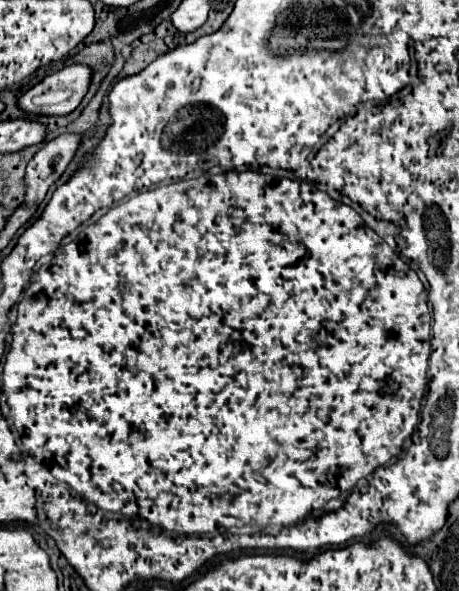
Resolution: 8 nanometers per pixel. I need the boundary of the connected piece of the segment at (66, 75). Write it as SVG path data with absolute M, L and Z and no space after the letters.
M86 64L66 66L34 88L30 88L18 102L18 106L26 112L34 114L52 114L66 116L76 110L86 96L92 82L92 68Z

